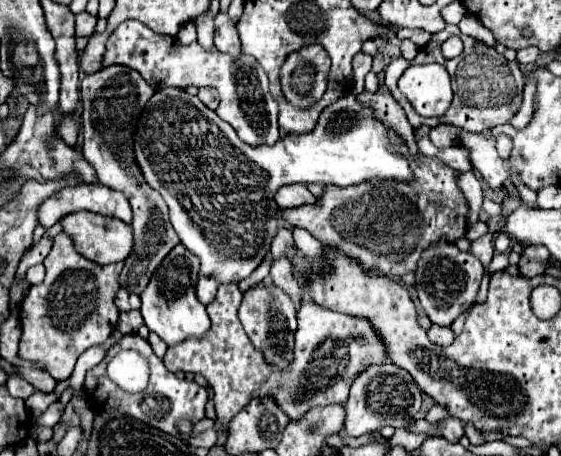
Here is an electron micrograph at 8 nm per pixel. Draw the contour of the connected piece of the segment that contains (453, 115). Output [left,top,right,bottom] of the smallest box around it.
[385,24,525,132]

